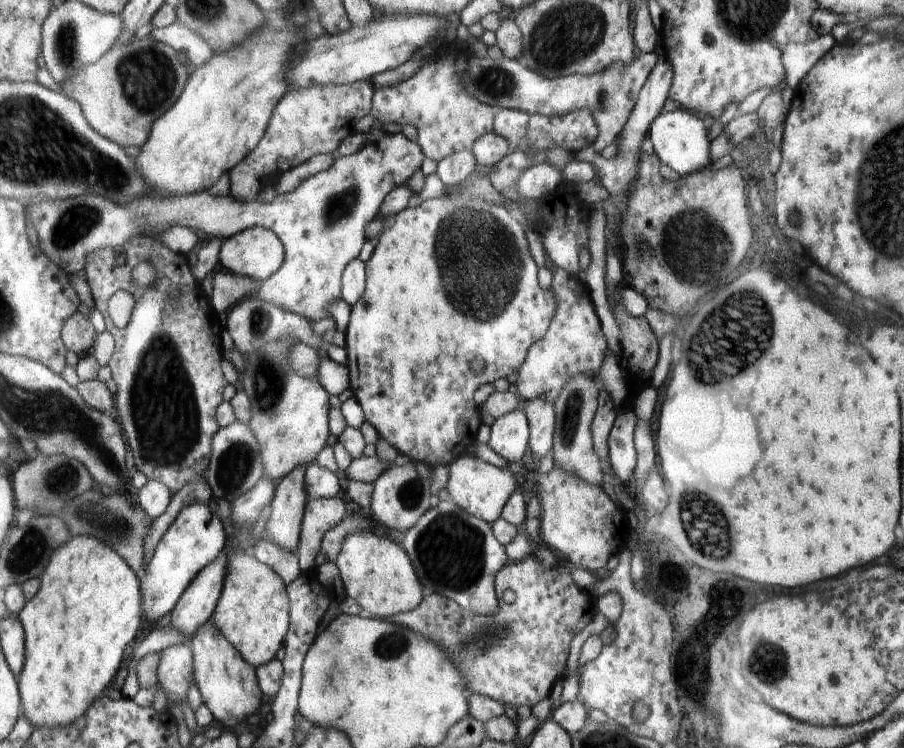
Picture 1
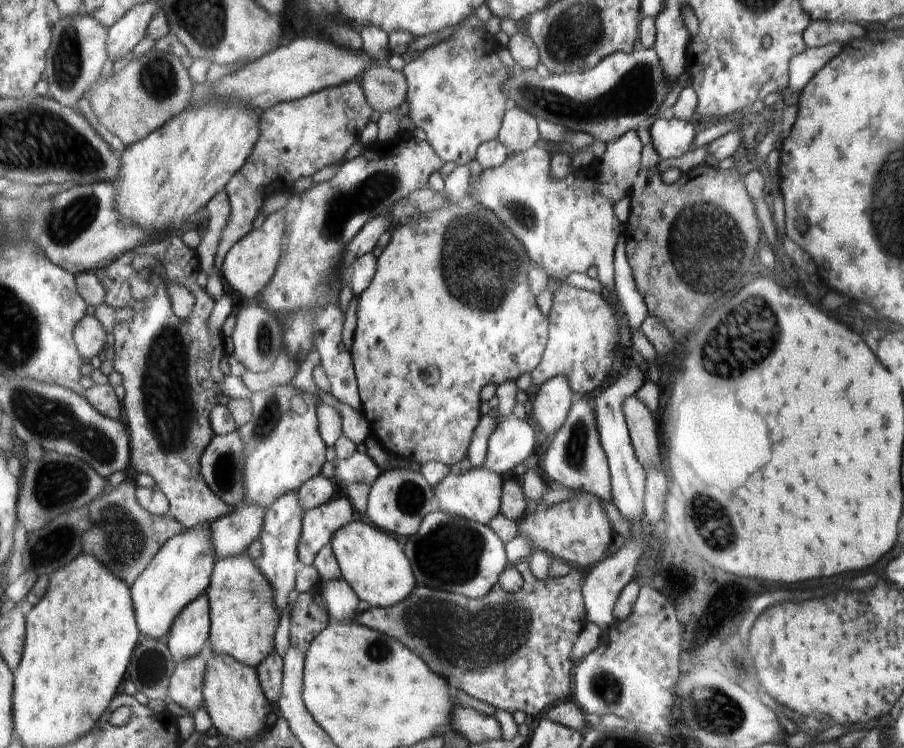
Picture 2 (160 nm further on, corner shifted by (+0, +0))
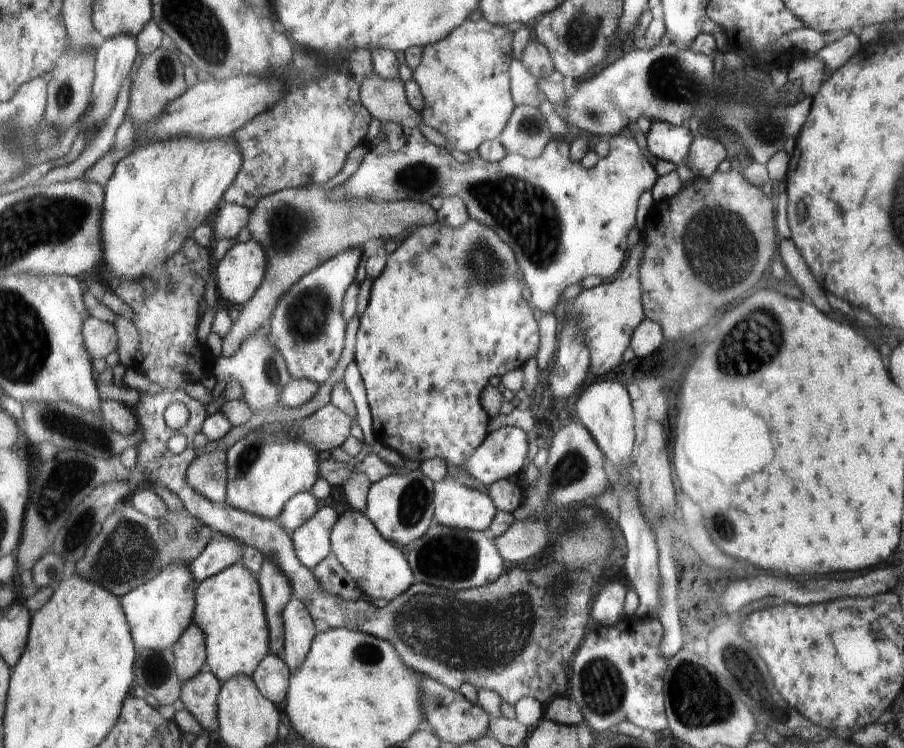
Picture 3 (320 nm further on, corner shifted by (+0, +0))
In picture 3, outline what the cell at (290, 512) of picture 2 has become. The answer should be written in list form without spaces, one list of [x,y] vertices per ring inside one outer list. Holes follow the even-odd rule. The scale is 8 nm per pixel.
[[[263,559],[257,576],[260,584],[265,612],[269,624],[269,648],[280,658],[285,657],[284,627],[282,611],[290,598],[291,588],[288,579],[279,571],[273,561]]]

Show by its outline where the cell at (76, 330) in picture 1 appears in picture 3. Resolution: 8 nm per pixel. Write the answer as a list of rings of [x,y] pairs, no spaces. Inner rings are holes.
[[[90,316],[85,320],[83,328],[85,347],[92,359],[106,358],[108,354],[118,349],[116,328],[112,323]]]

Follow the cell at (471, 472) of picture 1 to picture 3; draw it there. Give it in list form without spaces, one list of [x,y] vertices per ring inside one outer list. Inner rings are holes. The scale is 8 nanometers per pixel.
[[[451,478],[434,483],[437,514],[435,525],[488,531],[498,510],[488,494],[467,488]]]

